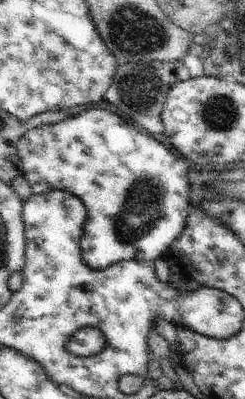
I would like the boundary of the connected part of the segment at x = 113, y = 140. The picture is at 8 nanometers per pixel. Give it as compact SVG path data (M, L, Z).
M107 109L84 110L76 116L70 116L70 118L62 120L62 122L51 125L40 125L39 127L33 128L26 134L23 134L22 138L18 140L16 150L18 150L20 164L22 164L22 174L28 181L28 184L30 184L34 195L46 194L51 190L65 190L77 196L84 203L87 215L83 231L79 234L81 237L80 254L82 262L85 262L86 266L90 267L90 270L106 270L108 266L118 264L118 262L125 260L152 262L156 260L156 258L160 258L161 255L180 238L182 231L186 228L188 215L191 213L193 206L190 202L191 183L187 177L190 171L190 165L188 166L189 162L172 154L172 152L155 139L154 136L138 131L133 125L122 119L122 117Z

